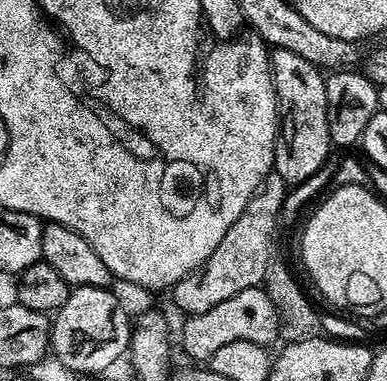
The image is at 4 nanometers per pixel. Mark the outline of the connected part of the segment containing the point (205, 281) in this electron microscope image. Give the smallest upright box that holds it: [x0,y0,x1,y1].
[169,171,289,315]

